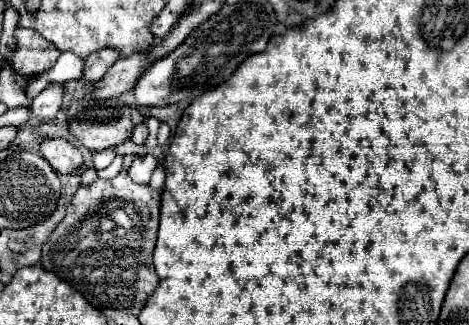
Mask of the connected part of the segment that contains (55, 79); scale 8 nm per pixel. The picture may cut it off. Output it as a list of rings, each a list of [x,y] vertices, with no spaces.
[[[61,51],[55,67],[45,71],[43,75],[37,75],[29,87],[27,87],[27,97],[35,99],[39,91],[43,91],[51,83],[65,83],[71,79],[79,79],[83,73],[83,59],[79,59],[73,51]]]

